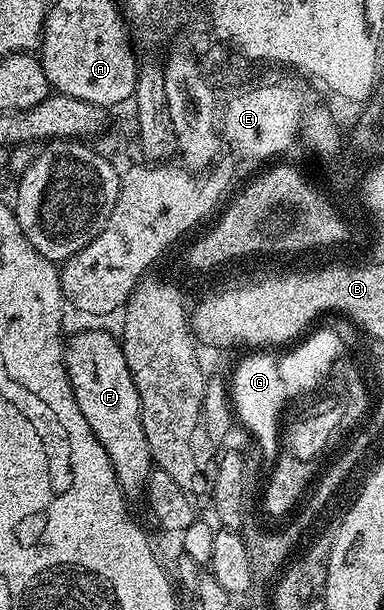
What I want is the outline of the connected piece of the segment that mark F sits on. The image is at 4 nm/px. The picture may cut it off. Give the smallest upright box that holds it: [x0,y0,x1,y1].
[64,329,153,495]

